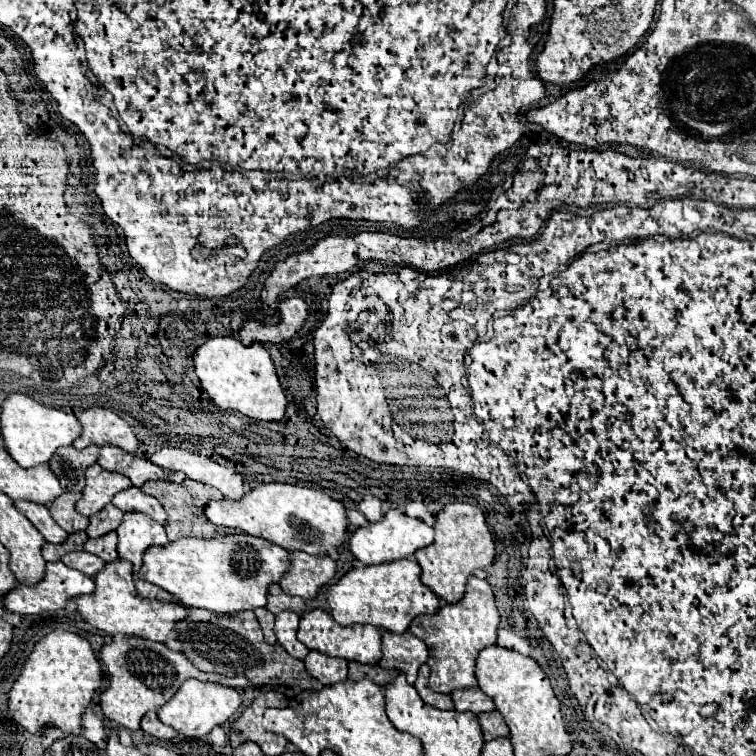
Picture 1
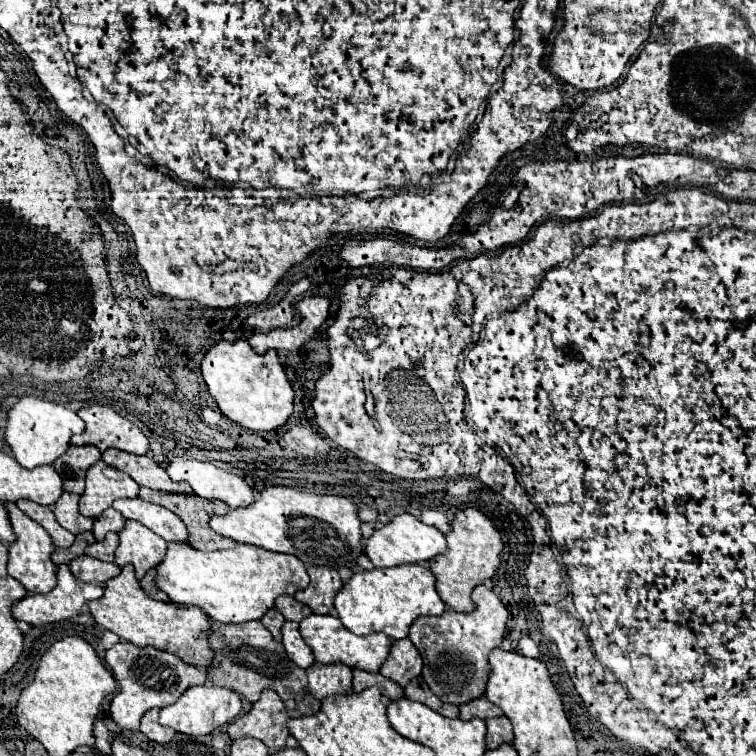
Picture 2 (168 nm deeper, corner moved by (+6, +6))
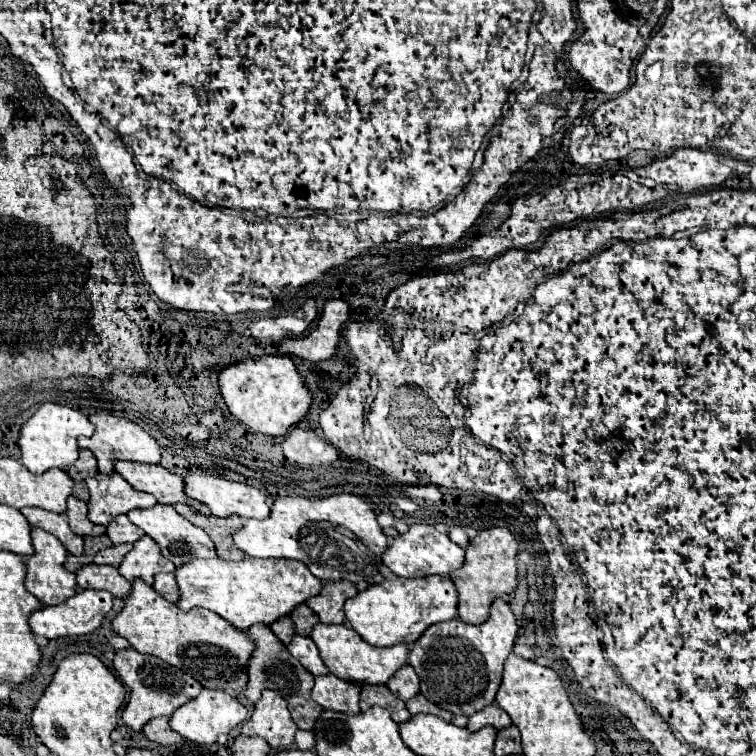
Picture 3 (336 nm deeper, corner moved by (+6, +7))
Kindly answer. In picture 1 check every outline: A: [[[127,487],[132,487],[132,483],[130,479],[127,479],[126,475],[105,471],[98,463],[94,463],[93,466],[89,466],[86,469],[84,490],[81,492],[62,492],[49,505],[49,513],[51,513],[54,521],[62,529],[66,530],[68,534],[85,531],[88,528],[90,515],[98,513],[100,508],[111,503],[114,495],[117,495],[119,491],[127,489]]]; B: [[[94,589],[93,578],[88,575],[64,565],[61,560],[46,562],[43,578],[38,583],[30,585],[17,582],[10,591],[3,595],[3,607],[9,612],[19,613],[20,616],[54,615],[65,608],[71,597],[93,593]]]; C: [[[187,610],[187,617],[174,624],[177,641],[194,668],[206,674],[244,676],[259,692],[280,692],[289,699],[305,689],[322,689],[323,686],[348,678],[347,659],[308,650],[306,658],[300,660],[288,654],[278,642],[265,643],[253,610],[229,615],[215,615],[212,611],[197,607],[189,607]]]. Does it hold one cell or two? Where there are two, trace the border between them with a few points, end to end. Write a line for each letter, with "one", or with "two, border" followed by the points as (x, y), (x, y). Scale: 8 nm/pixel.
A: two, border (81, 492), (74, 507), (88, 517)
B: one
C: two, border (303, 660), (305, 669), (323, 685)

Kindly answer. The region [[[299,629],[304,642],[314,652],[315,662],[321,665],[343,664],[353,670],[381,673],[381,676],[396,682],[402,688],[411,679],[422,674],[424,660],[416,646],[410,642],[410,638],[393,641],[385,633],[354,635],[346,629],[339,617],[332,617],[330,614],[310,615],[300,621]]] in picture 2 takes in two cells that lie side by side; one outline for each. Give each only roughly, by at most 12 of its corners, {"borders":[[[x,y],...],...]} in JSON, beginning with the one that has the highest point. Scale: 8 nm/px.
{"borders":[[[339,617],[299,623],[321,665],[379,673],[393,645],[385,633],[354,635]],[[410,638],[393,641],[381,676],[404,688],[424,660]]]}

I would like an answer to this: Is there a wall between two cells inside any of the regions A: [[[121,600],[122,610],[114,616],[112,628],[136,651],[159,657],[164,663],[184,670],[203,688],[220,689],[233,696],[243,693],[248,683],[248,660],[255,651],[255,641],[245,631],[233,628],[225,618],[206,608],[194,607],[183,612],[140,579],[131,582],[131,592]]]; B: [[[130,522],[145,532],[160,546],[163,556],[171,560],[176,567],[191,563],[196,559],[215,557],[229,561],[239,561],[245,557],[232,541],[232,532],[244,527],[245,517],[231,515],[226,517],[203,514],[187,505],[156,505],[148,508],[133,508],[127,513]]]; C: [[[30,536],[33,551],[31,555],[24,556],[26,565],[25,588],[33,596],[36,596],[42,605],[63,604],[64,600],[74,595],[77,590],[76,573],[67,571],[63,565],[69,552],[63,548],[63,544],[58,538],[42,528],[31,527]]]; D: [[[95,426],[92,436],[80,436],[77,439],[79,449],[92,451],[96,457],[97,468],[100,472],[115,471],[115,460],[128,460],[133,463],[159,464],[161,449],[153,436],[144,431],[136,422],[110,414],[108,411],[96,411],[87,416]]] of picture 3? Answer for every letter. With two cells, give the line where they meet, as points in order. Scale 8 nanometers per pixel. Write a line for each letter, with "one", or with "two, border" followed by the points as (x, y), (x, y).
A: one
B: two, border (174, 506), (186, 519), (199, 526), (207, 534), (214, 545), (217, 556)
C: one
D: one

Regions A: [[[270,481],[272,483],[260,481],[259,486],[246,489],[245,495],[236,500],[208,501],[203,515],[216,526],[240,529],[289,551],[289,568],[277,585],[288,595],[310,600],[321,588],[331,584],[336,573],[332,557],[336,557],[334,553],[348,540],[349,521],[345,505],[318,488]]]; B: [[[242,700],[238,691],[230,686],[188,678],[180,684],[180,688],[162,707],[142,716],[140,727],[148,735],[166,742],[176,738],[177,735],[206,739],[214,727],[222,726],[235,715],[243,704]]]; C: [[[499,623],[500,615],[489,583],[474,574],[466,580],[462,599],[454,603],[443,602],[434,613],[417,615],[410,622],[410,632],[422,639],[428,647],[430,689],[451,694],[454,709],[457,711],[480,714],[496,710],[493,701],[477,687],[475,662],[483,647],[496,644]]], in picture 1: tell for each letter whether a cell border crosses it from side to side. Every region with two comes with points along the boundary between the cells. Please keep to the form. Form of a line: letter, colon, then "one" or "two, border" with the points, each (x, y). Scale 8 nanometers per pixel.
A: two, border (289, 551), (304, 550), (310, 554), (328, 554), (331, 557)
B: two, border (156, 710), (157, 716), (171, 726), (178, 734)
C: two, border (476, 686), (454, 689), (450, 693)

